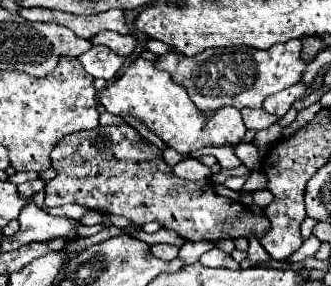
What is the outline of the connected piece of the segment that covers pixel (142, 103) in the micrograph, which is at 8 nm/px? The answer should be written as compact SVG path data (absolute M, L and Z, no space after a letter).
M138 57L118 79L110 81L100 93L100 103L112 115L132 115L140 119L148 131L158 135L166 147L188 155L204 147L236 147L246 133L246 125L236 107L220 107L212 115L204 115L188 97L184 87L174 83L168 71L156 69L148 59Z

